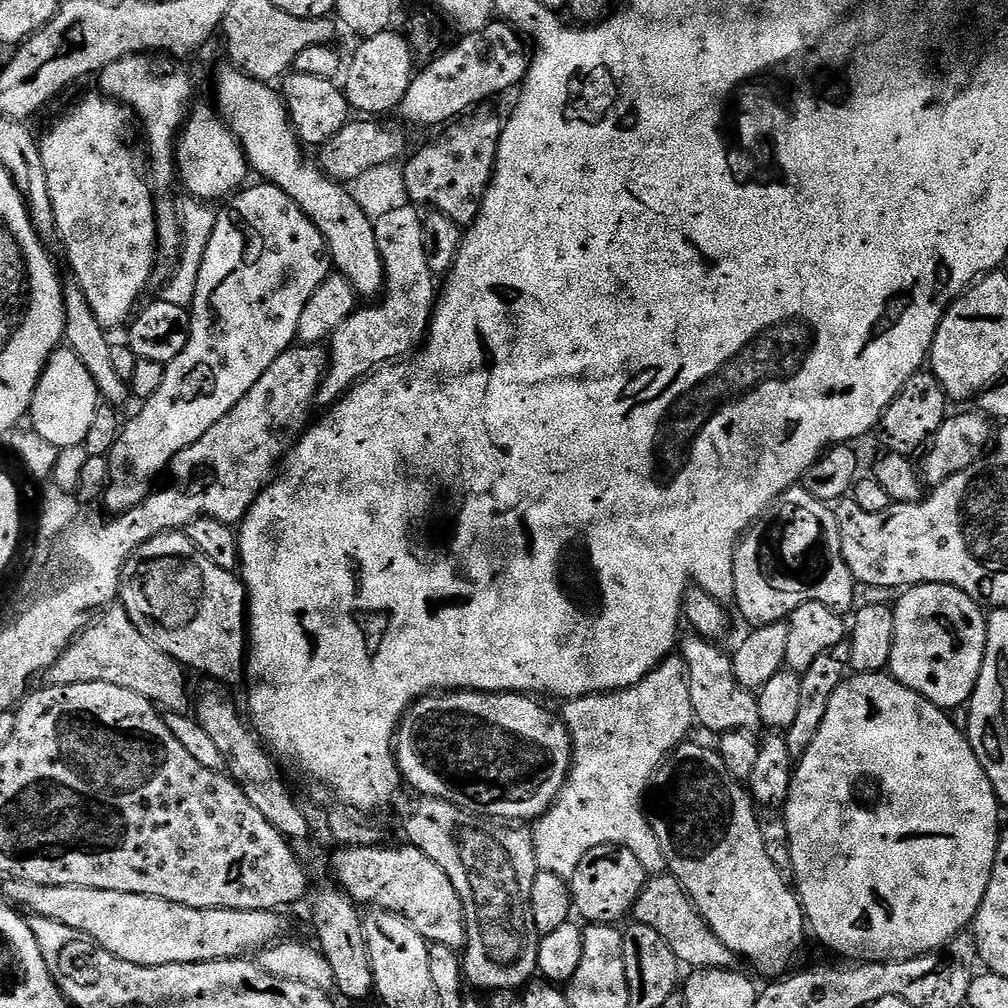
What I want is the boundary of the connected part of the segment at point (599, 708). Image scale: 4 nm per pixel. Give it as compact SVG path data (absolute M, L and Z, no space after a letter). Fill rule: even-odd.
M672 654L663 662L656 665L643 680L639 680L634 686L629 688L621 688L618 692L601 692L595 696L577 696L576 699L567 701L563 705L564 708L564 724L568 727L567 739L570 741L570 767L568 769L568 777L564 780L564 785L560 787L560 793L556 795L555 802L548 807L547 812L540 817L538 826L533 827L532 845L536 851L536 866L540 872L549 872L558 878L567 881L576 872L576 867L582 862L582 858L586 858L586 854L590 854L599 848L610 848L619 846L625 850L631 849L633 846L642 844L642 834L646 830L646 816L642 811L642 801L645 799L648 784L652 781L652 776L660 768L660 764L667 756L685 743L687 734L691 728L694 728L694 717L692 715L692 703L690 702L690 694L688 693L688 682L686 679L686 669L684 661L679 655Z

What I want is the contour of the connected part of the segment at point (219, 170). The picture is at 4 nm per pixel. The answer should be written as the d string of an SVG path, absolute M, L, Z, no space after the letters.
M215 107L195 108L187 113L174 149L174 168L178 173L178 180L180 176L181 182L184 183L183 191L189 196L195 196L197 200L227 201L249 183L248 157L244 154L244 147Z

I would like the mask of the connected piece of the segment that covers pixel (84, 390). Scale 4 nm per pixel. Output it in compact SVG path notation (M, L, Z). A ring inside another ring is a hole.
M57 350L44 367L30 409L31 427L46 442L61 450L79 449L84 443L86 433L94 423L94 414L100 407L102 399L96 389L90 370L82 364L71 350Z

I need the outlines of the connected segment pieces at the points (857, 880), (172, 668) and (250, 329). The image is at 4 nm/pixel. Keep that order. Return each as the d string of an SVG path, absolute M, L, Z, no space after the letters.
M862 672L849 675L834 690L834 698L830 698L830 704L826 706L826 714L822 718L822 726L818 726L818 734L814 734L814 742L804 751L803 756L799 757L798 763L794 768L792 786L788 789L788 799L783 805L784 817L782 823L786 833L786 847L790 861L790 872L796 875L794 880L794 891L800 898L800 906L804 909L804 918L809 929L816 931L816 936L828 948L833 948L840 956L849 956L852 962L887 962L890 960L909 960L915 956L921 956L927 952L937 952L943 944L948 944L956 935L965 931L975 921L978 910L982 906L982 898L986 894L986 886L990 886L990 874L994 870L994 858L996 857L996 847L1000 841L1002 825L1000 825L1001 805L996 796L992 793L990 782L978 762L978 758L972 753L972 747L968 744L965 733L960 732L952 725L952 720L947 711L934 707L928 700L923 700L916 692L902 686L893 680L891 675L878 672Z
M109 607L101 616L104 617L101 620L99 617L85 628L56 659L46 673L47 683L66 686L78 682L110 682L114 686L122 686L122 690L142 694L142 698L151 700L161 709L169 708L169 713L183 713L188 704L188 680L184 677L184 665L162 654L156 646L150 646L150 642L146 642L144 635L130 622L123 607Z
M267 182L252 187L245 187L227 205L229 208L217 215L210 246L206 246L206 258L202 258L202 270L198 270L198 290L190 305L192 329L186 350L163 369L164 377L156 393L129 424L127 421L123 425L120 439L108 456L109 484L102 500L116 508L112 510L137 508L153 487L152 479L172 459L175 461L186 446L198 442L214 422L226 418L226 414L238 406L250 386L274 366L282 353L293 347L302 310L306 310L306 304L314 298L320 284L333 275L328 241L312 219L281 188Z

